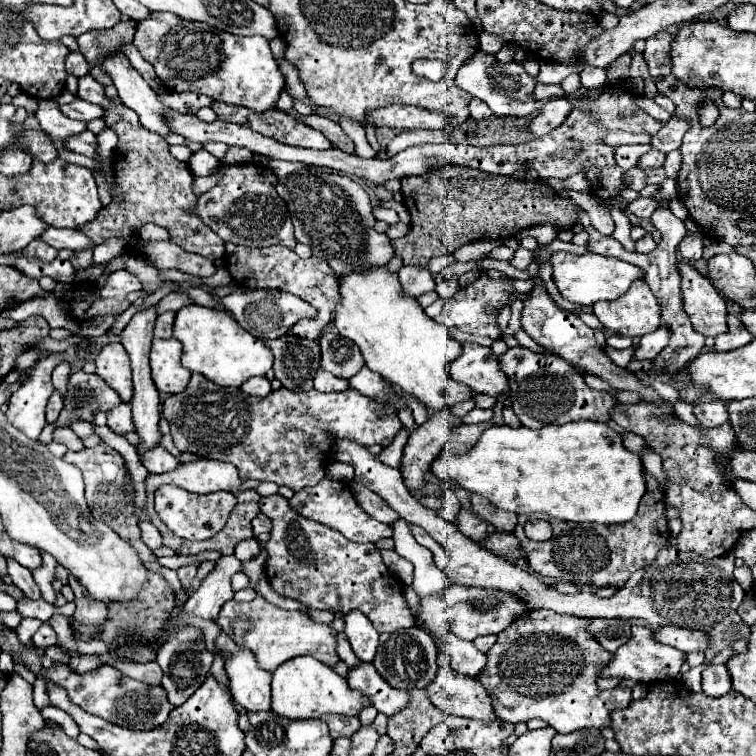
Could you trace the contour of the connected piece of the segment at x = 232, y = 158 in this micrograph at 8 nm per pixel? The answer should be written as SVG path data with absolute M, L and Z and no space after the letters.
M230 146L223 161L228 165L251 163L252 161L250 160L252 157L253 153L249 149L245 147Z

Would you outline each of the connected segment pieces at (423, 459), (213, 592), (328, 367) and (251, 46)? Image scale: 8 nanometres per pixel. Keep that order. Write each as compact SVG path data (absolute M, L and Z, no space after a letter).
M441 409L409 435L409 441L403 449L399 471L403 475L407 489L415 497L423 497L421 489L427 483L425 475L431 469L435 457L449 443L449 435L459 425L459 421L461 417L453 415L451 409Z
M219 557L215 561L213 571L205 577L201 587L187 599L185 611L193 613L201 619L217 619L222 606L233 599L231 591L231 575L239 571L241 563L237 557Z
M323 333L319 337L319 347L321 367L335 377L351 379L365 365L359 347L351 339L341 337L339 333Z
M151 13L151 17L137 23L133 43L171 91L203 93L215 101L261 113L275 107L285 87L285 77L271 55L269 41L261 35L241 37L207 23L183 21L173 13Z

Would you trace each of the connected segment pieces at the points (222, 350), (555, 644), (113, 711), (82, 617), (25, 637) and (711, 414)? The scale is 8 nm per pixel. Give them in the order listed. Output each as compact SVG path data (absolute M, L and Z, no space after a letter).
M187 305L179 309L175 317L173 337L183 345L183 367L187 367L191 373L201 373L221 387L239 387L249 377L265 375L273 365L273 353L267 349L267 345L237 325L227 311Z
M531 611L517 617L503 633L497 635L497 643L487 651L487 667L479 675L481 685L487 689L495 715L507 723L527 723L529 719L543 719L557 733L571 733L585 727L609 727L609 707L627 707L631 703L631 689L597 689L599 671L611 659L593 635L585 631L589 619L573 615L559 615L555 611Z
M55 661L51 669L45 669L45 679L63 687L67 691L67 697L75 705L79 705L83 711L97 715L113 725L121 725L121 727L135 729L135 731L151 731L151 729L163 725L169 717L169 711L173 709L173 705L167 701L167 693L161 685L147 685L143 681L129 679L111 665L101 665L99 669L79 675L79 673L71 671L67 663Z
M69 575L69 587L75 591L75 605L77 605L73 621L89 623L89 625L101 625L107 619L107 605L103 601L93 599L83 589L83 585L71 575Z
M23 619L15 629L15 633L19 633L19 641L23 641L23 645L29 643L31 637L35 635L35 629L39 629L39 625L41 625L39 619Z
M703 401L703 403L695 403L693 405L693 415L697 417L697 421L711 429L711 427L721 427L723 423L729 421L727 415L727 407L723 401Z

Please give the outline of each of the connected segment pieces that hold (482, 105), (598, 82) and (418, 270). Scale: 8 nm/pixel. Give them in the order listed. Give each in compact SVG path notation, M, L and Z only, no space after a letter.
M473 99L473 101L469 103L469 113L471 113L471 117L473 117L475 121L489 119L489 117L493 115L491 109L489 109L489 105L487 105L485 101L479 101L479 99Z
M585 67L581 71L581 83L585 89L597 89L605 83L607 79L607 71L599 69L599 67Z
M403 265L399 269L399 281L403 285L405 295L411 295L411 297L419 297L435 289L435 277L425 267Z

